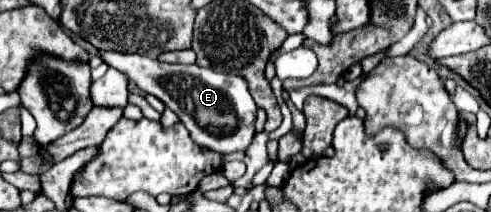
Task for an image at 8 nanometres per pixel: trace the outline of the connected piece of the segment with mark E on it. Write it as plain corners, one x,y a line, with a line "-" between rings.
99,51
99,57
119,71
123,71
143,93
161,99
187,127
191,139
199,147
213,149
217,153
243,151
255,137
255,115
257,105
247,89
243,77
231,73
217,73
199,65
171,65
149,59
135,53
119,51

